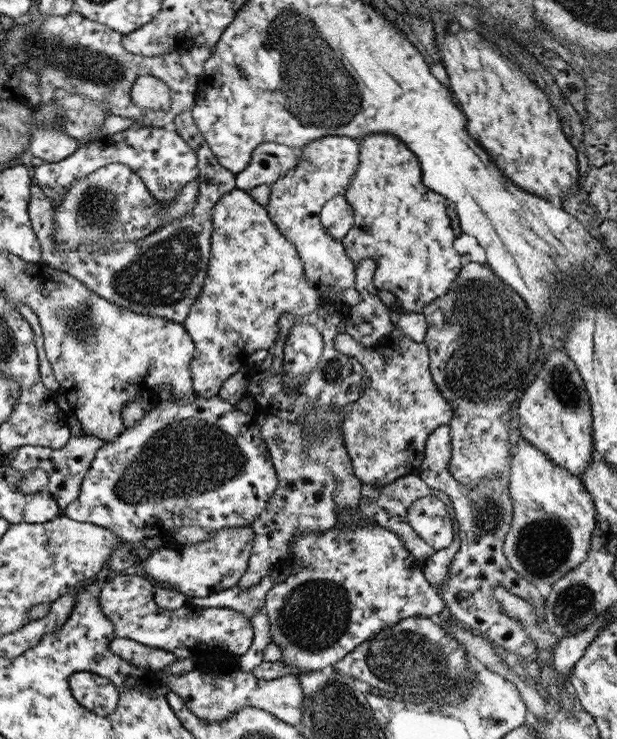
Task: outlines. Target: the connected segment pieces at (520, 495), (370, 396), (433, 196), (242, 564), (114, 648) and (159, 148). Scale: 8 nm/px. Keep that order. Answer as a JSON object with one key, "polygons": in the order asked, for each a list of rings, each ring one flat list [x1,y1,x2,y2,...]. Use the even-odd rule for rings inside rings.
{"polygons":[[[521,438,518,446,512,451,508,483,510,497,513,500,513,521,504,539,503,550,510,568,530,582,537,579,550,583,560,580,568,571,582,564,588,556,597,521,593,499,580,478,554,464,544,453,526,442,525,438]],[[396,327,393,332,377,344,376,347,365,347,355,341,349,334,339,333,334,337,337,352,351,356,363,367,366,374,365,390,350,406,342,422,343,442,349,454,355,476,362,484,384,485,397,478,418,474,421,462,425,457,425,442,428,435,440,425,447,425,453,417,451,404,442,396,431,377,429,369,429,352,424,342,419,343,404,336]],[[367,134,359,140,360,147,360,162,354,172,354,177,350,180,347,190,344,193,344,197,348,200,348,205,352,207,354,211,354,222,350,230,343,236,342,245,346,247,346,255,350,256,349,259,357,266,362,258,374,258,376,260,376,270,373,274,373,285,378,291,386,290,386,292,393,293,397,298,399,311,403,312,418,312,422,313,423,308,431,303,434,299,442,297,443,294,448,292,452,282,457,277,459,270,461,269,460,258,461,255,454,249,453,243,456,235,454,235,454,228,450,223,449,216,446,213,447,208,450,206,448,199,442,197,440,194,434,193,424,187,422,182,422,169,421,162,417,159,417,156,409,149,397,136,391,134]],[[251,527,221,528,212,538,195,544,179,544,176,549,156,549,144,561,148,578,155,583,178,589,189,597,207,597,232,588,247,569,253,547]],[[115,637,109,647,112,654,116,654,119,658,124,659,125,662,144,669,149,666,150,671,152,670,156,674,164,670,166,666,174,664,176,659,180,659,174,656,172,652,153,646,146,646,129,638]],[[132,126,121,133,102,136,80,147,74,154,58,162,43,161,34,170,34,178,38,186,45,192,46,198,57,202,66,195,66,191,80,179,112,163,128,165,133,171,139,172,143,184,160,205,168,203,178,195,178,191,197,179,197,154,191,146,172,127]]]}

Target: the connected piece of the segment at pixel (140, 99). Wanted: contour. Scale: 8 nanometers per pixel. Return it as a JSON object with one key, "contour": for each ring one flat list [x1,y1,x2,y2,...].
{"contour":[[142,75,131,86,131,101,140,108,150,110,170,110,171,92,160,78]]}

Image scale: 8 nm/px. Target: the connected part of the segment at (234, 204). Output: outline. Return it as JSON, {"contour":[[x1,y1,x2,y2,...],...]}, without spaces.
{"contour":[[235,189,228,194,224,194,219,202,216,202,216,206,214,206,212,219,213,231,211,234,211,256,207,270,208,274,206,275,198,298,191,304,188,317,186,317,183,323,184,328,189,332,195,344,193,359,190,363,190,372,193,380,193,389,195,390,195,394,200,398,217,396,224,382,226,382,230,376,236,374,243,365,248,363,248,357,252,352,259,348,270,348,273,345,274,338,278,338,278,334,280,334,277,323,284,313,291,314,294,320,296,320,296,317,299,318,299,316,314,314,314,310,318,309,317,307,320,305,318,290,311,287,311,284,303,274,302,257,298,256,298,252,295,250,294,246,286,241,286,238,284,238,283,234,278,230,278,227,270,220,268,208,259,206,256,200,250,197,248,192]]}

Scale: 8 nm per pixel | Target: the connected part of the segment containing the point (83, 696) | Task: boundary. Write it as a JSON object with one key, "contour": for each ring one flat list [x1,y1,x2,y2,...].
{"contour":[[74,672,70,676,70,689,76,701,100,717,114,712,119,702,116,686,108,678,90,672]]}

